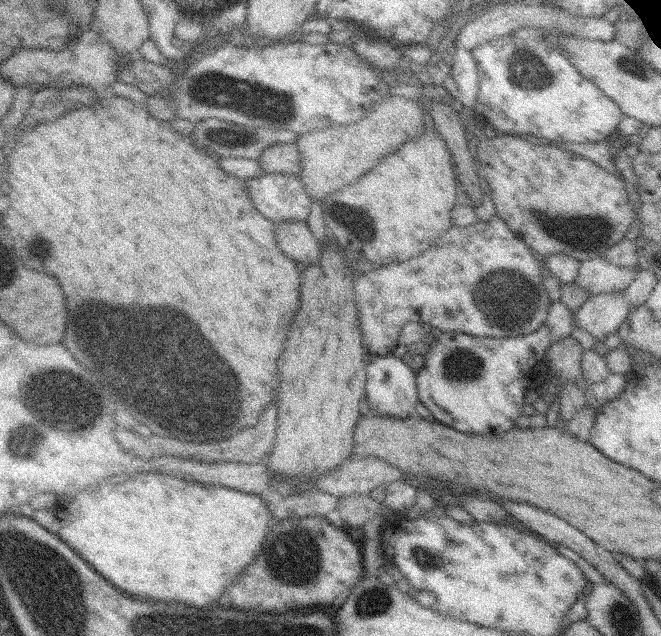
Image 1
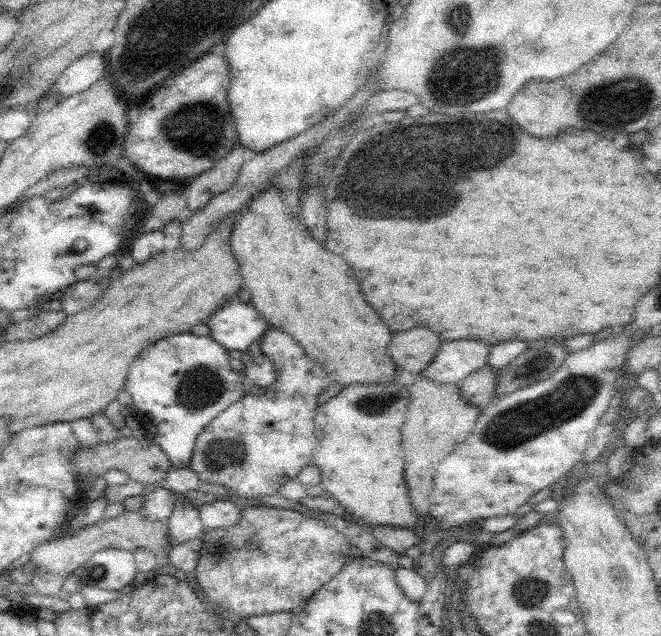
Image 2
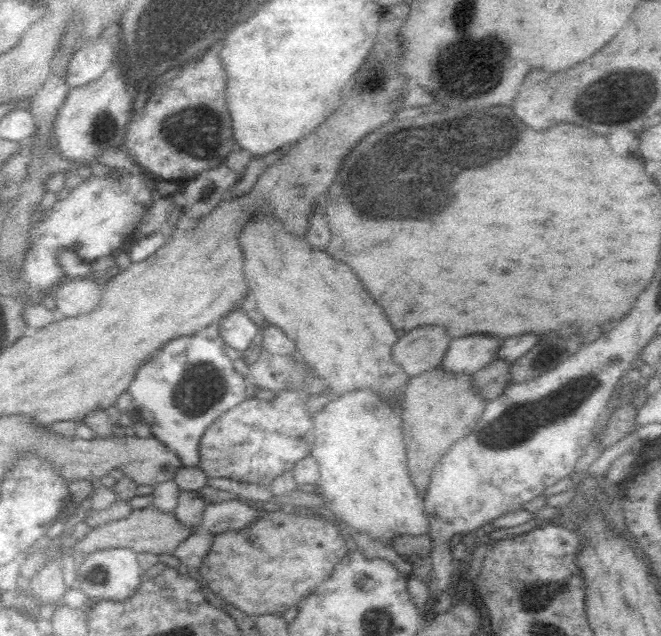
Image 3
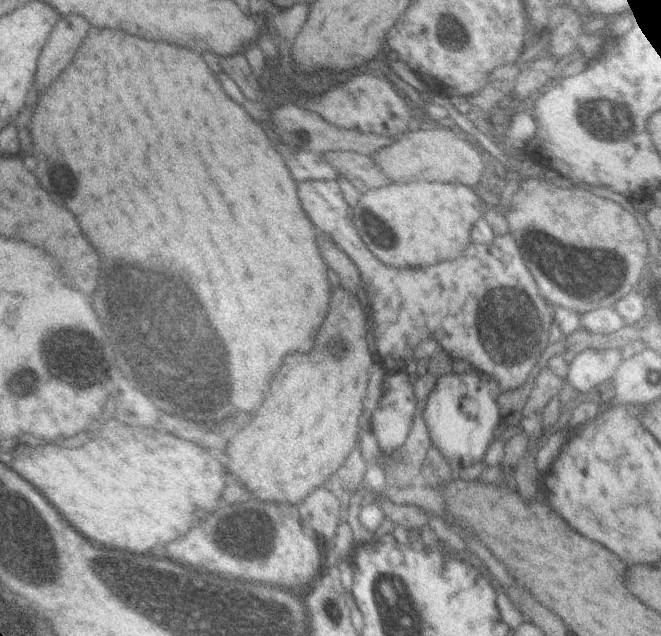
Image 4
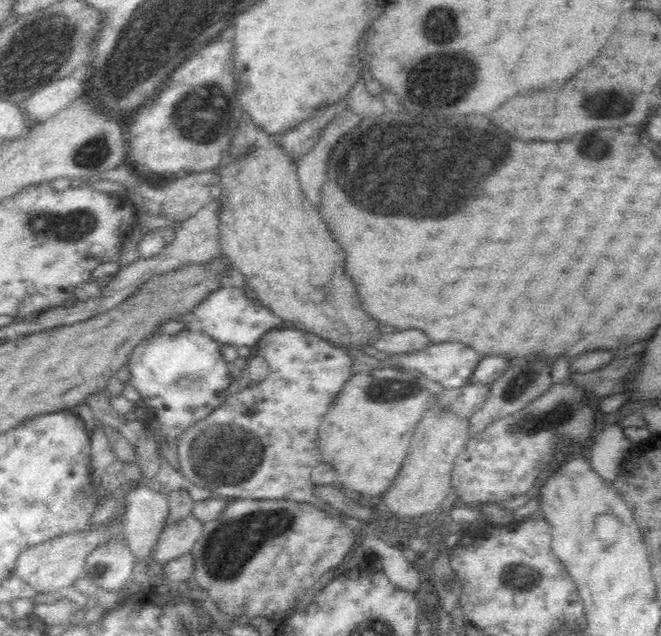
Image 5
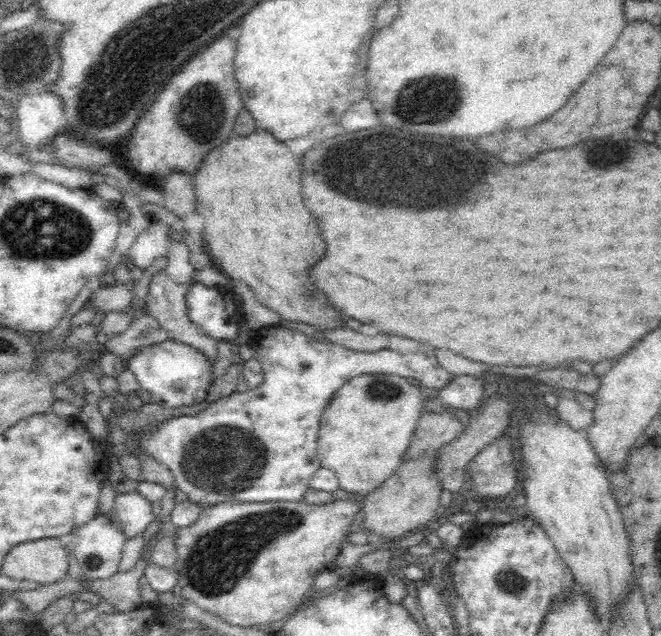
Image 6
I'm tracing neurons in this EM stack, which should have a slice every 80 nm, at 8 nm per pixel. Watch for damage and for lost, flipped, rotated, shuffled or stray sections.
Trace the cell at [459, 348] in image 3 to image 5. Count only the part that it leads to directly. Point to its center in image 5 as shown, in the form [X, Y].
[450, 364]

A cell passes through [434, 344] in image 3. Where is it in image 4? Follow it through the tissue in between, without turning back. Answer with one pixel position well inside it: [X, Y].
[343, 265]

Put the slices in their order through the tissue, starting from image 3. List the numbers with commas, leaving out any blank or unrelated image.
3, 2, 1, 5, 4, 6

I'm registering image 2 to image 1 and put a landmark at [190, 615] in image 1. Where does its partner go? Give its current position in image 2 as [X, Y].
[234, 16]

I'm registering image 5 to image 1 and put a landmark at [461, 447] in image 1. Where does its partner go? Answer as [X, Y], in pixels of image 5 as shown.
[141, 325]

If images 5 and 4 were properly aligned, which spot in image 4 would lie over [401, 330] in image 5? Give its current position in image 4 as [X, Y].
[322, 257]

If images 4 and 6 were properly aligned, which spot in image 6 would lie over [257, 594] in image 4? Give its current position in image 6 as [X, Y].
[143, 92]

